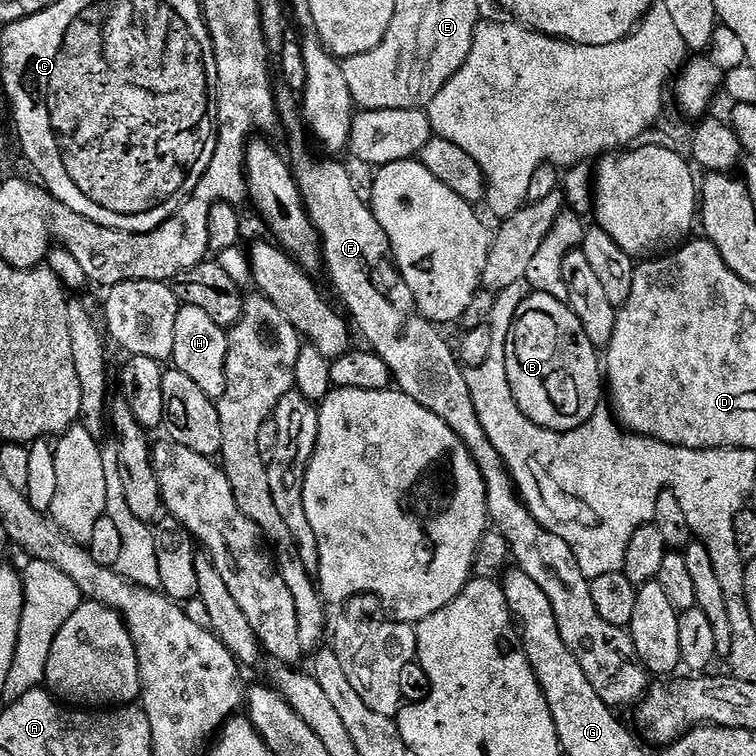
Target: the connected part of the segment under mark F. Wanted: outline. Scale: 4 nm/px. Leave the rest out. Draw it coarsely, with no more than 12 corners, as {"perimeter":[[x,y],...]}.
{"perimeter":[[275,89],[323,265],[395,387],[466,442],[491,527],[613,710],[650,687],[574,550],[520,499],[453,345],[417,310],[369,201]]}

